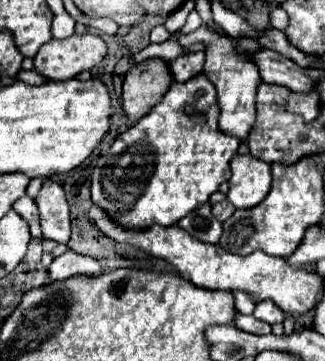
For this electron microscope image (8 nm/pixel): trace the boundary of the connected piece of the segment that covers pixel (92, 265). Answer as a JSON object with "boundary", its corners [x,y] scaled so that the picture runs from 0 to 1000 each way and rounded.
{"boundary":[[[218,690],[206,701],[194,701],[188,712],[175,712],[157,740],[151,740],[151,767],[157,778],[188,778],[188,773],[212,773],[231,762],[274,762],[292,767],[311,756],[305,729],[286,712],[268,706],[243,706],[225,701]]]}

